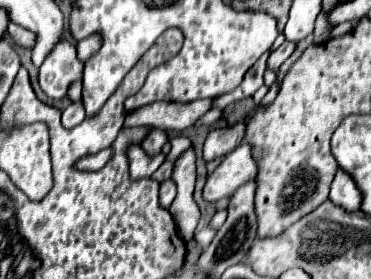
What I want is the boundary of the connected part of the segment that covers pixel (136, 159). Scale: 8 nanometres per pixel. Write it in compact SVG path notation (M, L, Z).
M131 147L127 151L129 155L129 165L131 165L131 179L141 179L141 177L151 177L159 165L165 161L165 155L159 153L155 157L145 155L145 151L141 147Z

